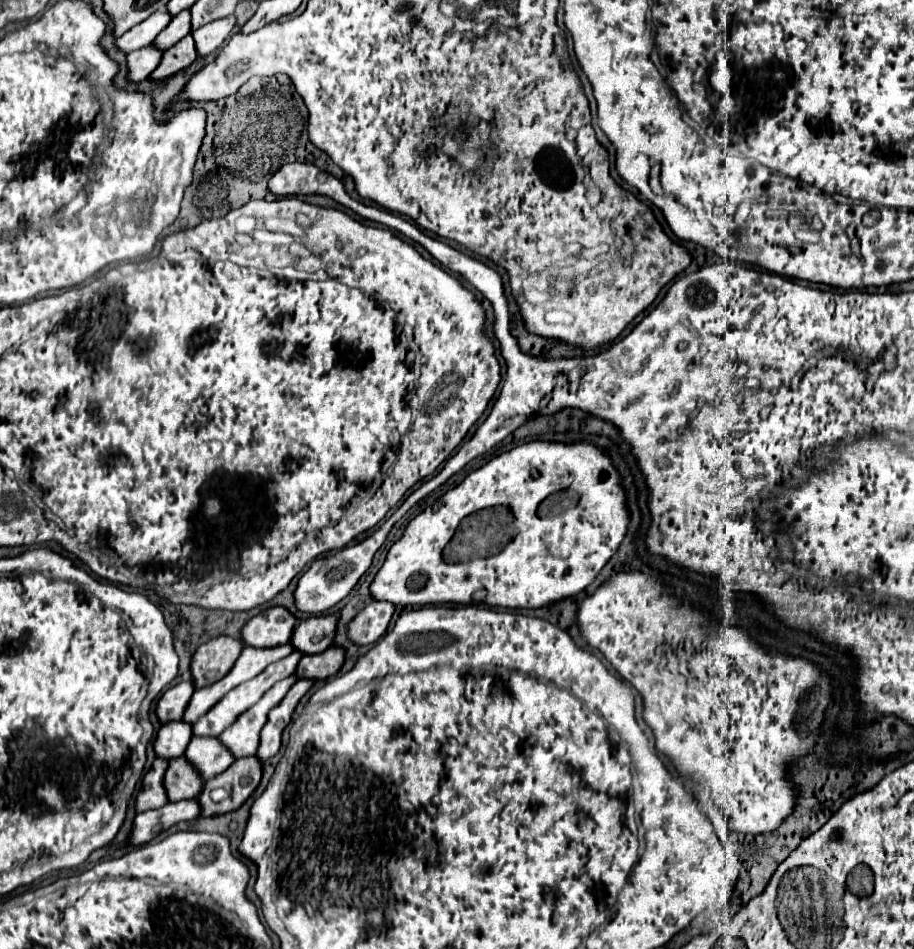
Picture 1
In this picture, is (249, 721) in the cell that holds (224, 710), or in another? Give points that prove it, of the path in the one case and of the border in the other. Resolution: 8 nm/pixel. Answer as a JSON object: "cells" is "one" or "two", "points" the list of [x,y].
{"cells":"two","points":[[218,737],[248,708],[255,706],[256,702],[259,702],[260,698],[263,698],[264,694],[272,686],[276,685],[276,682],[284,679]]}

